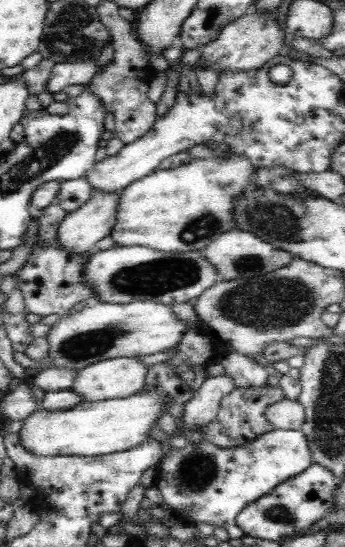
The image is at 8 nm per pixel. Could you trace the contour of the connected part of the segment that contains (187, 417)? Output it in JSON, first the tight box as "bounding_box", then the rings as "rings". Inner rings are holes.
{"bounding_box":[181,375,238,428],"rings":[[[228,375],[209,377],[183,406],[181,426],[183,428],[202,428],[216,418],[220,401],[237,388],[238,383]]]}

